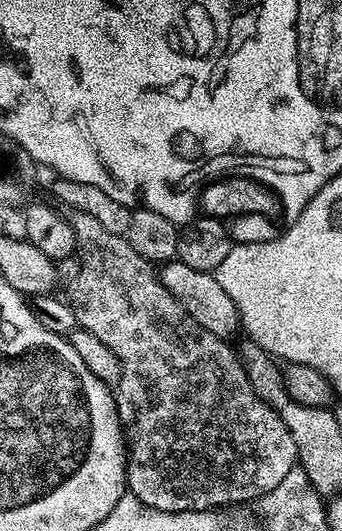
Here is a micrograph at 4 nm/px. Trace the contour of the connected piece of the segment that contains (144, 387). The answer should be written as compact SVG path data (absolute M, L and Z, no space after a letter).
M82 210L69 211L67 218L76 239L74 254L80 260L78 278L74 278L70 282L69 288L72 289L69 290L68 296L66 295L67 303L72 306L72 313L77 325L90 330L90 334L94 334L94 338L106 342L106 346L110 346L110 350L114 350L114 354L122 366L122 378L115 389L114 399L116 412L120 416L120 426L124 430L128 453L127 491L144 502L146 506L153 507L155 510L206 511L208 509L227 509L229 506L244 506L248 504L247 500L255 502L274 490L278 486L278 482L282 478L286 478L292 468L297 467L294 438L290 438L290 430L286 430L286 422L282 422L279 414L266 402L262 402L262 398L258 398L258 394L254 394L254 386L250 386L250 378L246 374L243 362L240 361L237 349L229 341L218 338L214 334L210 334L210 330L198 326L198 322L194 322L194 318L190 318L190 314L186 314L186 310L182 310L182 306L174 298L174 294L170 294L170 290L160 281L159 271L154 267L153 261L142 258L142 254L138 254L138 250L134 250L134 246L130 246L127 236L110 234L110 230L105 230L91 214L82 214Z

